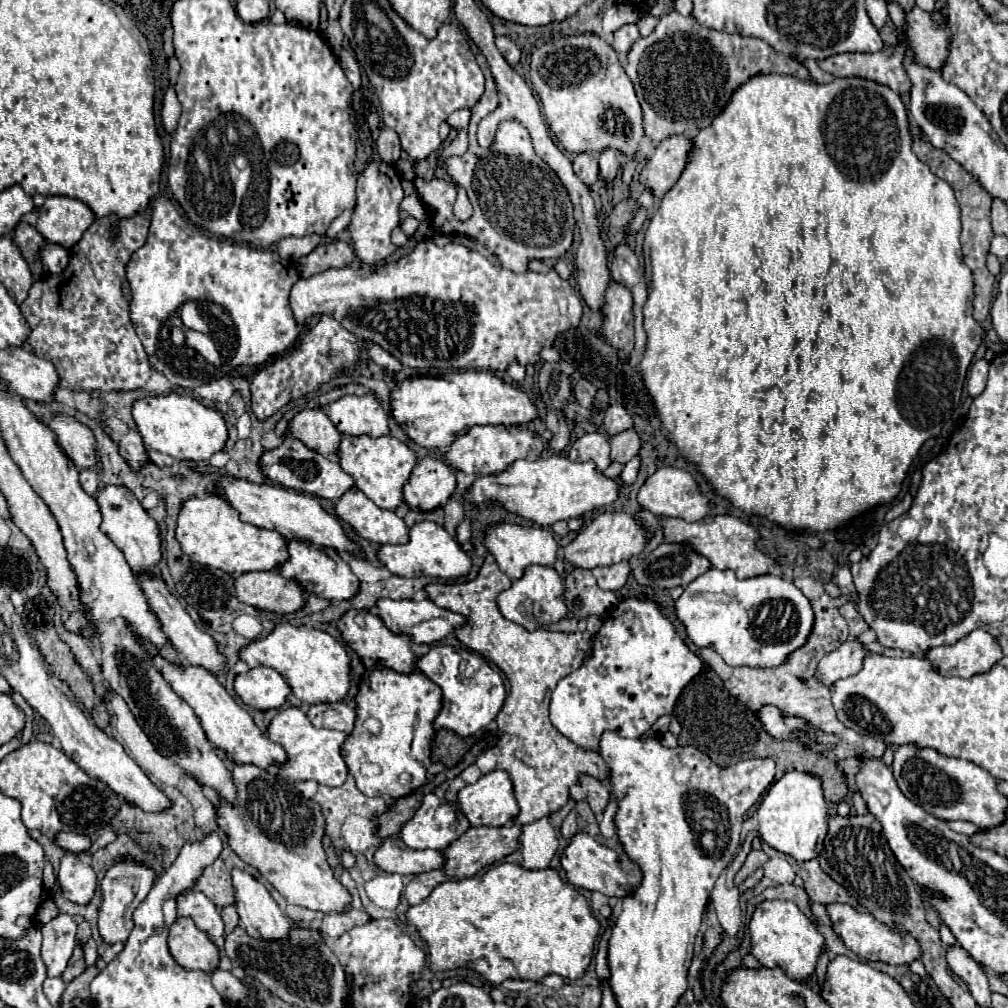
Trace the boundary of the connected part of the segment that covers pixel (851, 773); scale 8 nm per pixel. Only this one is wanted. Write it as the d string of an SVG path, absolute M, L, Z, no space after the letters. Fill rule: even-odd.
M846 758L846 760L838 762L838 766L840 766L840 770L842 770L850 780L860 772L860 762L858 762L856 758Z

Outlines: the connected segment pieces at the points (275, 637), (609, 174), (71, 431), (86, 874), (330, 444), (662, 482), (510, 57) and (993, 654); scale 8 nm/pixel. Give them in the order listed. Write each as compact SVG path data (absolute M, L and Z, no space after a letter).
M280 624L266 638L250 642L240 652L240 660L250 668L268 666L280 672L292 688L292 694L306 706L342 702L350 690L350 656L336 638L316 628Z
M606 148L606 150L602 150L602 152L598 154L598 160L600 160L600 174L602 174L602 178L604 178L606 182L610 182L610 180L616 176L618 168L620 168L618 152L616 152L614 148Z
M56 414L52 420L46 420L44 416L38 416L38 418L56 432L60 448L80 470L88 470L98 464L96 440L92 430L88 430L88 426L62 414Z
M66 852L60 860L58 884L62 894L74 904L88 904L96 892L96 872L80 856Z
M322 408L302 410L290 422L290 432L294 438L298 438L310 450L322 456L336 454L340 448L340 440L342 440L342 434L336 430L336 426L332 424L332 420Z
M664 466L658 468L640 488L638 492L638 504L646 510L650 510L656 516L668 516L668 518L682 518L686 522L698 522L702 520L708 512L710 512L710 504L708 498L704 496L704 492L700 490L698 482L694 480L692 474L688 474L686 470L680 468L672 468L672 466Z
M498 36L498 38L496 38L496 46L498 46L500 54L504 56L504 60L506 60L512 68L520 62L520 50L516 48L516 44L514 44L510 38Z
M974 630L968 638L952 646L932 648L926 658L942 672L950 676L970 678L974 674L986 674L994 664L998 664L1004 654L998 640L986 630Z

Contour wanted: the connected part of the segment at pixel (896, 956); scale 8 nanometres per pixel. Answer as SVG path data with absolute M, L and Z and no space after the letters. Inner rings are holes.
M832 904L832 906L826 906L826 910L828 910L828 916L832 918L834 932L860 958L864 958L868 962L886 962L886 964L892 964L892 966L902 966L902 964L908 966L910 962L922 958L922 950L910 934L900 932L896 928L890 928L882 922L876 922L876 918L872 914L858 912L856 908L844 906L844 904Z

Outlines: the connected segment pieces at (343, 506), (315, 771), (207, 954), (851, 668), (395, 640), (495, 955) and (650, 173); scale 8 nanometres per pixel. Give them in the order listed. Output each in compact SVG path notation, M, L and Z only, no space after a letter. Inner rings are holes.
M356 486L350 488L336 504L336 514L348 522L358 536L376 544L406 544L408 526L394 512L380 510Z
M290 706L278 710L278 714L268 726L268 738L280 744L288 754L288 762L280 768L282 776L288 776L292 780L316 780L318 784L326 786L342 786L346 782L348 768L342 758L342 744L346 742L348 734L338 730L316 728L302 708Z
M178 918L172 924L168 948L174 960L186 970L202 970L210 976L218 968L218 948L196 928L192 918Z
M846 640L840 648L824 656L816 668L816 680L822 686L832 686L836 680L858 674L866 650L856 640Z
M348 610L348 612L338 620L338 628L340 628L344 640L348 642L348 646L350 646L362 660L368 658L368 660L380 662L382 666L392 668L392 670L402 672L402 674L410 674L412 670L416 670L418 656L416 656L414 650L412 650L412 638L406 636L406 634L394 634L392 630L388 630L388 628L384 626L384 622L382 622L378 616L374 616L374 614L370 614L370 612L364 614L364 610ZM358 618L364 620L364 624L366 624L364 628L358 626Z
M500 864L472 878L444 882L424 902L410 906L406 918L428 944L432 972L468 966L492 984L502 984L508 978L538 982L550 974L578 980L586 974L600 934L600 922L592 916L586 898L564 882L558 870L528 870L520 864Z
M678 134L662 140L650 154L646 166L640 172L640 184L652 192L652 196L662 198L680 178L688 150L692 148L690 138Z

